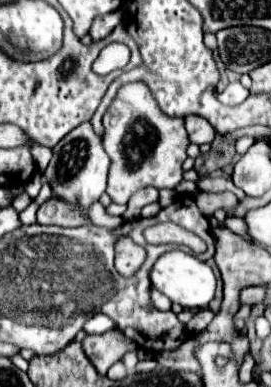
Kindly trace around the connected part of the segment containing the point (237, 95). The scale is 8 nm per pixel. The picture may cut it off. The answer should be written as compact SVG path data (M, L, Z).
M236 81L236 83L230 83L220 95L218 95L218 99L222 101L222 103L228 103L228 105L236 105L236 103L242 103L248 97L248 89L244 89L242 85L240 85L240 81Z

